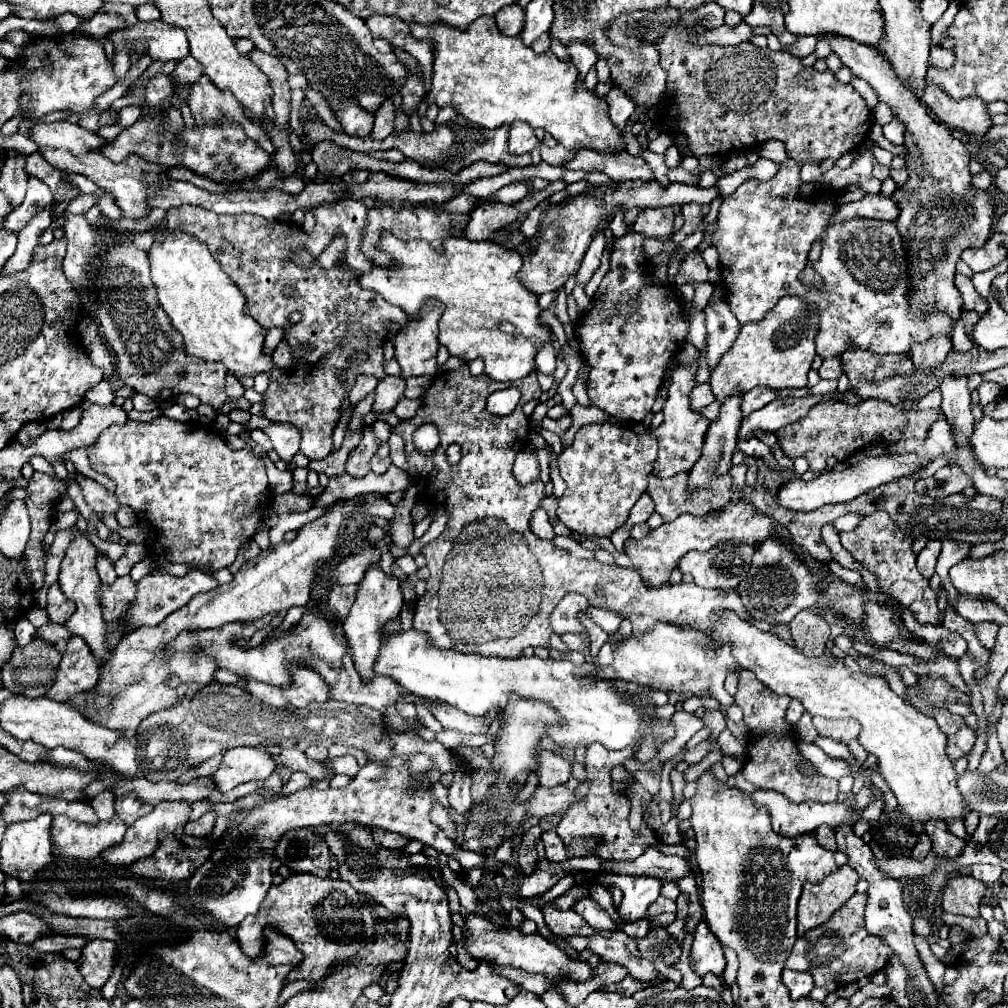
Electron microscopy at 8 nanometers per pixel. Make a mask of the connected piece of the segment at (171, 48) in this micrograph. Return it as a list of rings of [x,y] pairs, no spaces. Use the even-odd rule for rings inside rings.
[[[139,21],[133,27],[111,31],[105,39],[113,43],[115,51],[127,47],[131,65],[135,65],[141,57],[149,57],[155,63],[155,61],[179,61],[185,55],[189,55],[185,31],[165,21],[151,21],[151,23]],[[141,41],[147,43],[147,49],[143,53],[135,51],[135,45]]]

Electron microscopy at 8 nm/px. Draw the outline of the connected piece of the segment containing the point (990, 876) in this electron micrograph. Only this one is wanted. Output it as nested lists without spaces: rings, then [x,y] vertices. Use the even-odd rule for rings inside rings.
[[[973,865],[971,869],[973,869],[973,877],[979,881],[985,881],[985,883],[997,881],[1001,877],[1001,871],[1003,871],[1003,869],[997,869],[993,865]]]

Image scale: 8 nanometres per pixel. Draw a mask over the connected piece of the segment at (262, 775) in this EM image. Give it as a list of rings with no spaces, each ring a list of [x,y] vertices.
[[[235,747],[225,751],[221,767],[215,771],[213,781],[219,793],[227,793],[241,783],[263,781],[275,769],[269,753],[255,747]]]

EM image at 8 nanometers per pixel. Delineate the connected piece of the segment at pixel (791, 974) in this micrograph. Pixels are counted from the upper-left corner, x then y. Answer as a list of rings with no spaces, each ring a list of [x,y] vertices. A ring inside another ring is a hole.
[[[783,971],[783,983],[789,989],[793,999],[799,997],[807,997],[809,991],[813,989],[813,977],[809,977],[809,973],[799,973],[799,971]]]

